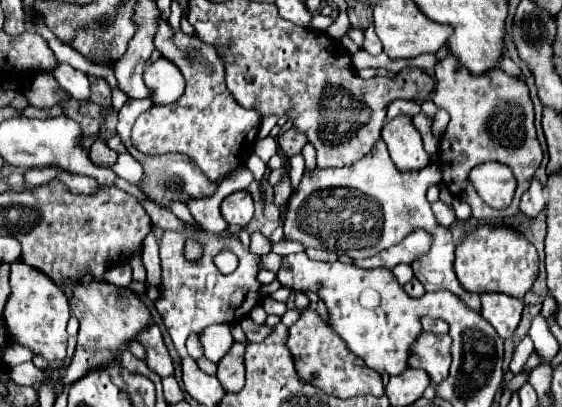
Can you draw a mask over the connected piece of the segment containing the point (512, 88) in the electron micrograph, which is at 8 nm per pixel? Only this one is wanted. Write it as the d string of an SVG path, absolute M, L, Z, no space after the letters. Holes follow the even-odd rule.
M447 56L439 62L435 76L437 76L437 86L435 86L433 102L437 108L447 110L451 116L451 122L439 146L443 182L447 184L449 192L455 198L471 206L473 218L477 220L515 216L519 212L519 198L523 190L531 186L535 170L543 160L543 150L535 132L533 102L529 98L527 84L519 78L511 78L503 70L491 70L485 76L471 76L453 56ZM511 144L517 144L517 146L511 146ZM483 162L501 162L513 170L517 178L517 192L509 208L505 210L489 208L479 198L471 182L467 182L471 168Z

